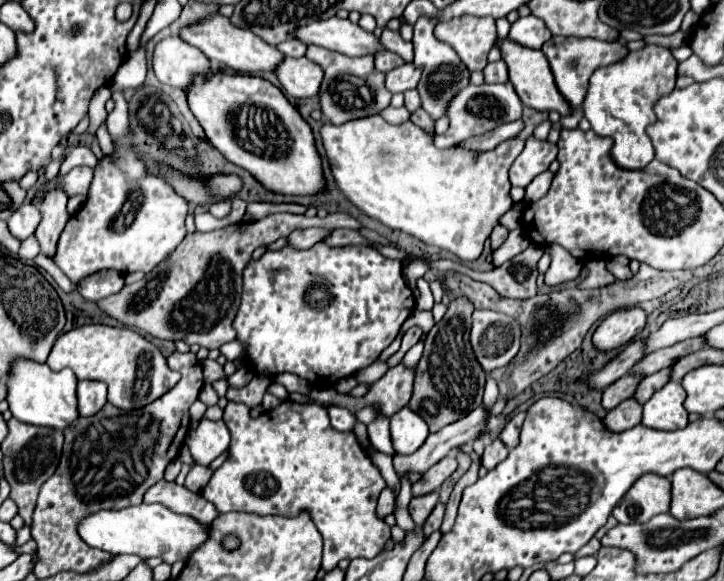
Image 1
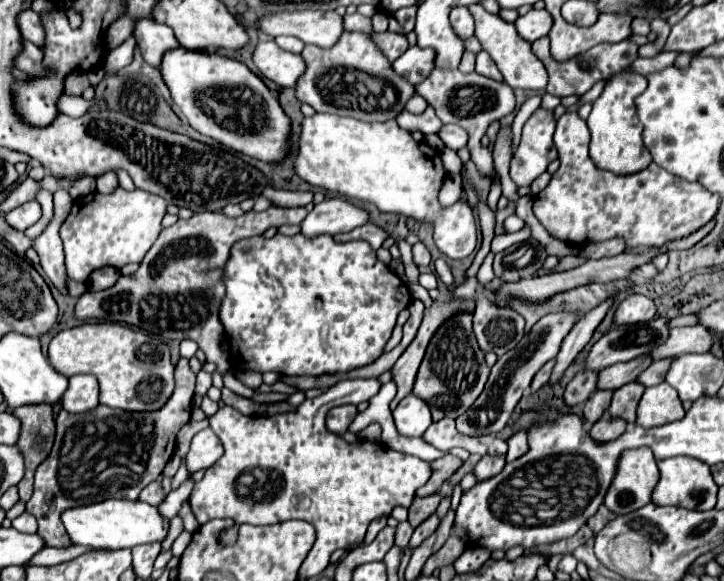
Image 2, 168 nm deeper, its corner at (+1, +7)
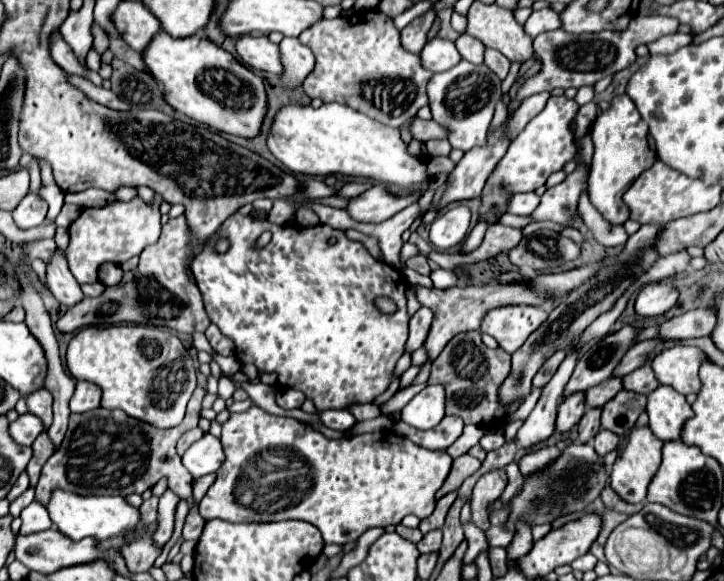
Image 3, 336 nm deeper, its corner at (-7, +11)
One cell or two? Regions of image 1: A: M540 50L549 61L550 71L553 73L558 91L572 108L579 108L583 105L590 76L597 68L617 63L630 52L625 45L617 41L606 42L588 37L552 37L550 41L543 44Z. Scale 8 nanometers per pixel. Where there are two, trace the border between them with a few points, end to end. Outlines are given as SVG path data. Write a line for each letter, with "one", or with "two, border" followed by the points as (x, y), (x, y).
A: one

